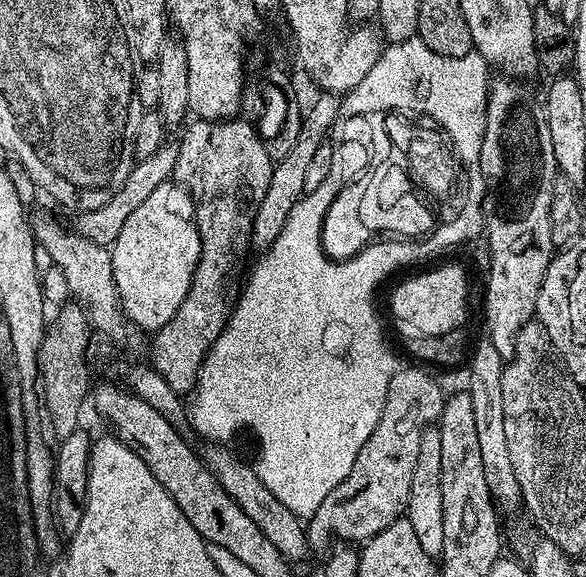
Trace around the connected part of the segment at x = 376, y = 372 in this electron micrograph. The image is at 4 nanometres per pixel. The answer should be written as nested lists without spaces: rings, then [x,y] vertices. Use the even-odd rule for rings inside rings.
[[[387,136],[387,144],[375,144],[375,148],[387,148],[387,160],[383,164],[379,164],[379,156],[371,156],[371,168],[367,168],[367,160],[351,168],[350,177],[361,184],[355,201],[354,223],[364,242],[383,240],[385,234],[393,234],[393,244],[371,248],[371,252],[363,252],[359,260],[351,260],[343,268],[327,264],[319,256],[315,232],[319,232],[319,216],[323,216],[323,208],[327,208],[327,200],[331,200],[339,178],[333,175],[325,178],[317,190],[297,201],[281,234],[260,255],[263,257],[256,262],[255,269],[252,272],[250,269],[231,317],[199,368],[192,400],[189,400],[190,427],[197,435],[207,436],[203,438],[208,441],[231,442],[227,440],[233,439],[242,428],[255,435],[259,443],[259,457],[253,460],[255,472],[263,485],[300,518],[313,515],[317,506],[325,502],[329,490],[353,470],[361,446],[369,442],[369,434],[373,434],[381,418],[389,382],[397,371],[395,356],[383,341],[383,324],[375,313],[375,287],[390,272],[424,259],[423,248],[411,248],[411,242],[423,246],[439,234],[447,249],[452,245],[461,246],[463,195],[473,196],[469,214],[483,216],[483,194],[465,194],[463,188],[447,188],[439,180],[435,180],[437,184],[425,184],[417,178],[419,174],[413,166],[410,149],[399,148],[398,140]],[[395,152],[403,152],[403,164],[395,164]]]

